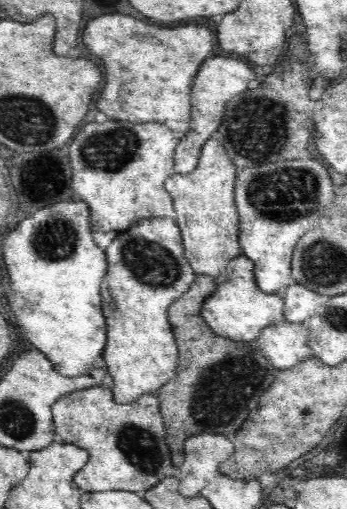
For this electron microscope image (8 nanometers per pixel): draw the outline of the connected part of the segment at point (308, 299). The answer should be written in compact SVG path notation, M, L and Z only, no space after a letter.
M300 283L288 285L281 292L284 317L290 323L303 323L315 316L318 307L324 303L324 296Z

